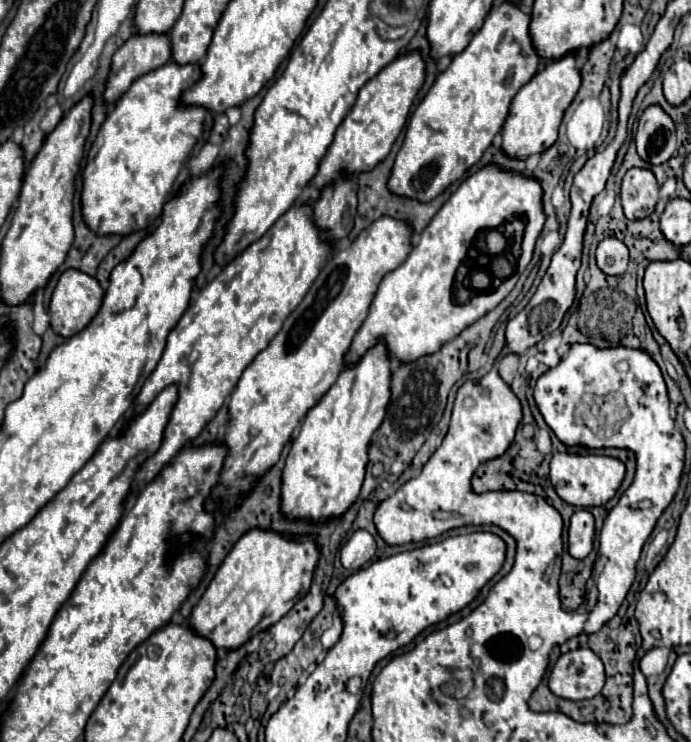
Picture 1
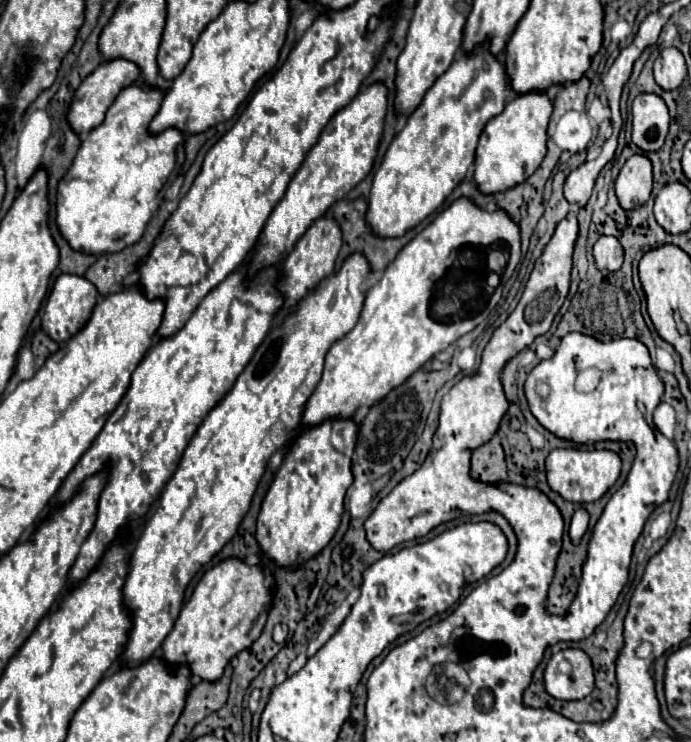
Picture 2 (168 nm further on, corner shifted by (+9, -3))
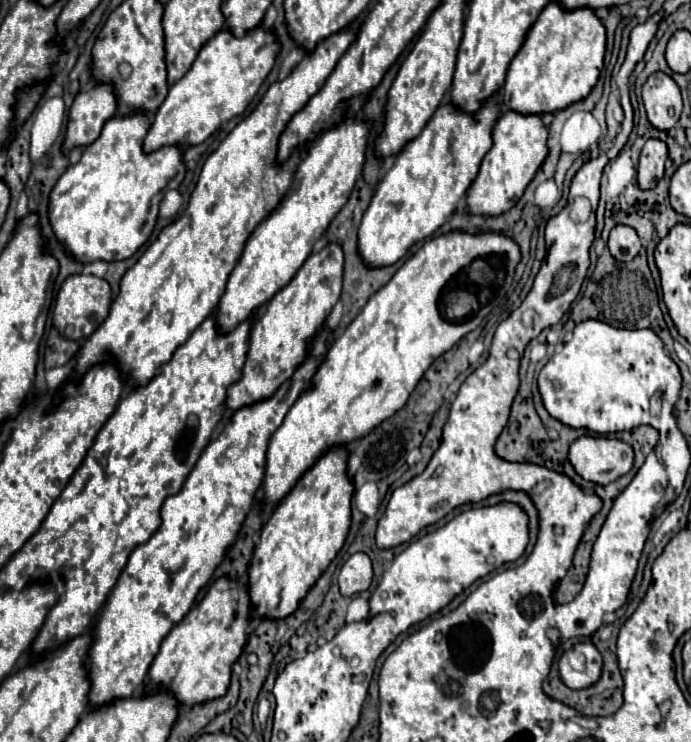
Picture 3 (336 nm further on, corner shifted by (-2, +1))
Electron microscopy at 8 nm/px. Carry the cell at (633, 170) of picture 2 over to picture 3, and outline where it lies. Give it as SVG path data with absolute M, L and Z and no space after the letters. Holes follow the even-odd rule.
M649 138L643 146L637 166L637 180L643 190L655 188L655 184L663 178L667 160L667 144L657 138Z

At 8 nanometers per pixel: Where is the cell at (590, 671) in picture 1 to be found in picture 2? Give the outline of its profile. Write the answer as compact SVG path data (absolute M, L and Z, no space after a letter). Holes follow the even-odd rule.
M578 648L554 654L544 670L544 686L552 698L582 700L594 688L594 670L590 658Z

